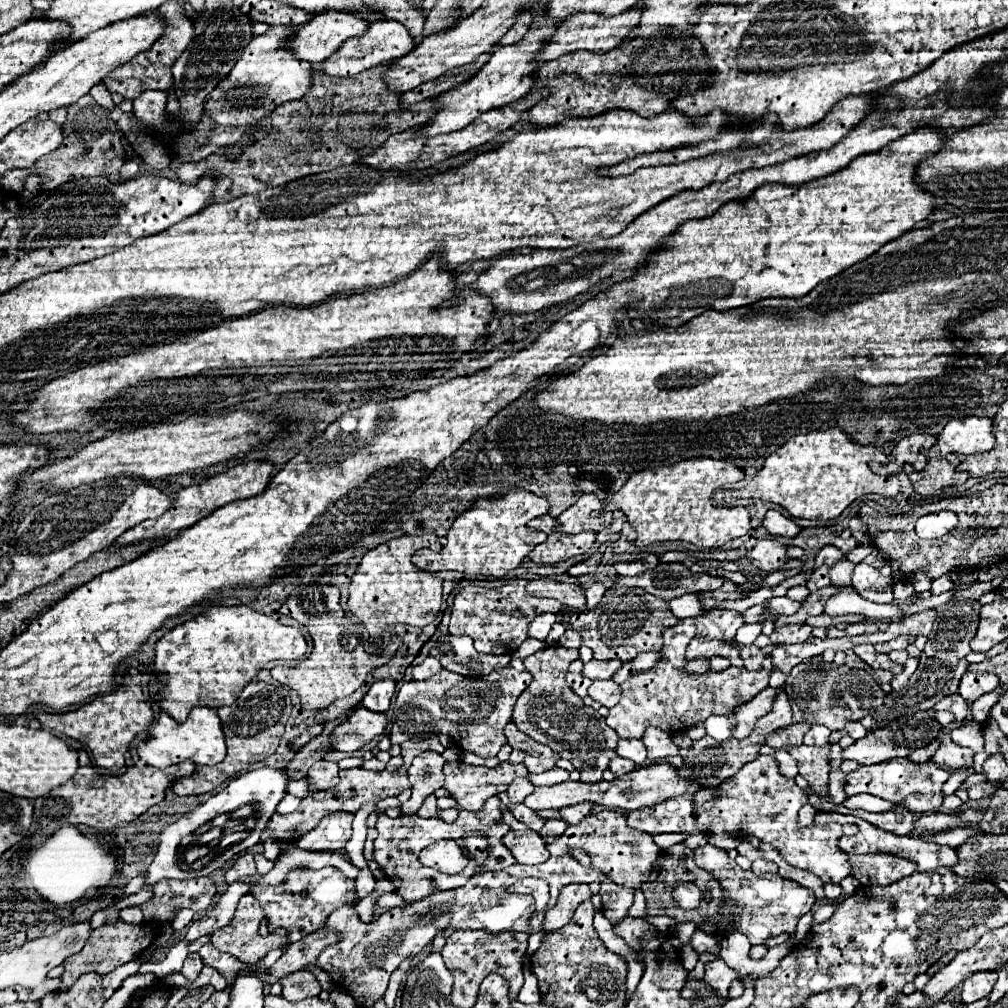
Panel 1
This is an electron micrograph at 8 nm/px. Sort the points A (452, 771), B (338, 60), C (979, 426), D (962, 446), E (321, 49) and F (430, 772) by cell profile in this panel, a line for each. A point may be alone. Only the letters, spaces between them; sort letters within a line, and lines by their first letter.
A
B
C D
E
F

